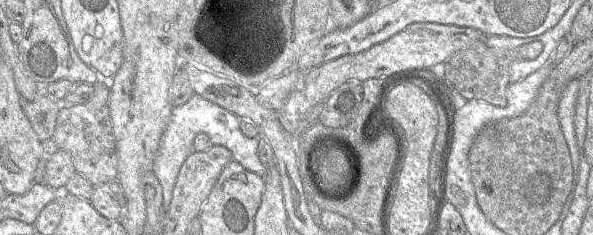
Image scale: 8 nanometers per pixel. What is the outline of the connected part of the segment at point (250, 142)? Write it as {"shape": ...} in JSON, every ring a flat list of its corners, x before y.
{"shape":[[196,93,183,105,172,108,169,123,161,137,152,167,152,172,162,188,165,213,172,198,178,172,186,158,194,152,194,138,199,133,207,134,213,145,221,145,229,149,233,160,264,179,267,168,261,163,257,155,258,137,246,137,239,128,239,122,240,118,235,114]]}

